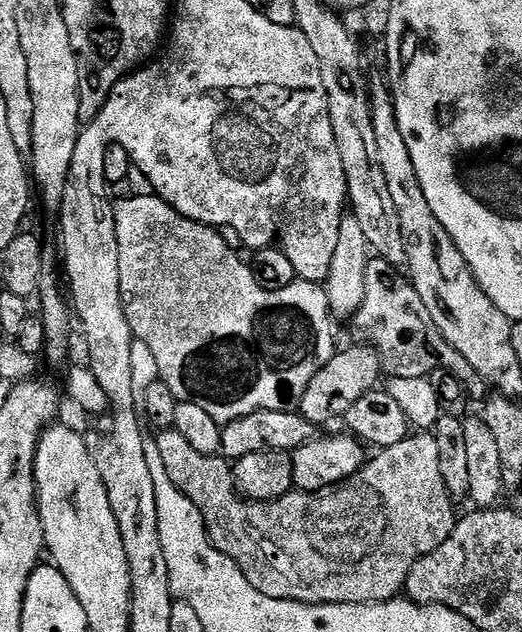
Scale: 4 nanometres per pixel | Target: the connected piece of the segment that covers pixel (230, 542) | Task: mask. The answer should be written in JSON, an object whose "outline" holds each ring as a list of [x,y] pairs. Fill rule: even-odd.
{"outline":[[[162,429],[157,432],[156,438],[160,457],[164,461],[164,469],[168,472],[168,481],[172,481],[172,485],[176,485],[176,489],[180,489],[180,493],[184,493],[184,497],[188,497],[188,501],[192,501],[192,505],[196,505],[196,509],[200,509],[200,517],[204,517],[204,525],[206,526],[206,538],[209,539],[211,547],[232,557],[232,561],[236,561],[236,565],[240,565],[244,577],[248,577],[248,581],[252,581],[252,585],[268,597],[295,599],[301,603],[383,603],[389,599],[397,599],[406,586],[406,578],[412,565],[416,565],[416,561],[420,561],[420,557],[440,549],[440,545],[444,545],[444,541],[448,541],[448,537],[454,532],[456,503],[451,499],[448,489],[444,485],[444,477],[440,477],[440,456],[436,450],[436,437],[432,433],[410,433],[399,444],[381,448],[375,459],[373,456],[369,461],[363,463],[362,468],[355,475],[341,479],[339,483],[329,488],[328,493],[295,489],[284,497],[274,499],[271,503],[255,503],[253,499],[243,499],[234,484],[234,472],[231,464],[218,455],[205,455],[197,452],[186,438],[180,437],[178,431]]]}

